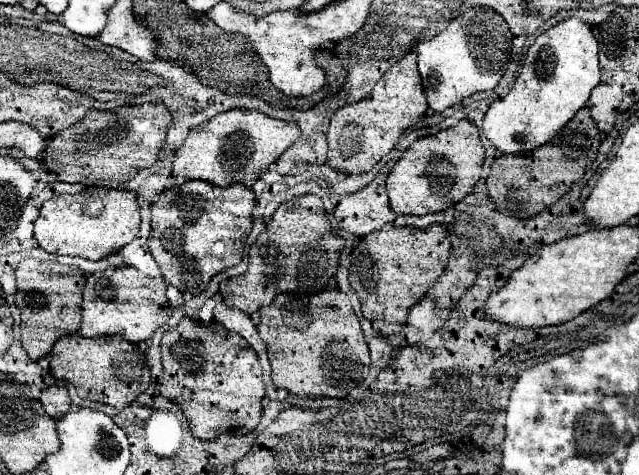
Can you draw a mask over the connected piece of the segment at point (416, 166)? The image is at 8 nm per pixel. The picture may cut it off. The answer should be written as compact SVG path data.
M466 118L434 136L420 136L410 144L386 178L392 210L396 214L428 214L454 206L478 182L484 154L486 148L480 140L478 126Z

